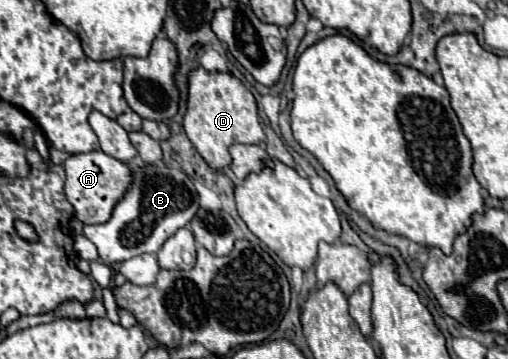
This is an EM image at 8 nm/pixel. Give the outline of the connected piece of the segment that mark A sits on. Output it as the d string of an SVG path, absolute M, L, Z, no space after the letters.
M90 151L90 153L70 155L64 161L64 169L66 169L64 191L66 191L68 201L74 207L74 217L80 219L80 221L104 223L106 219L110 219L114 205L130 189L132 169L126 163L106 155L104 151Z

